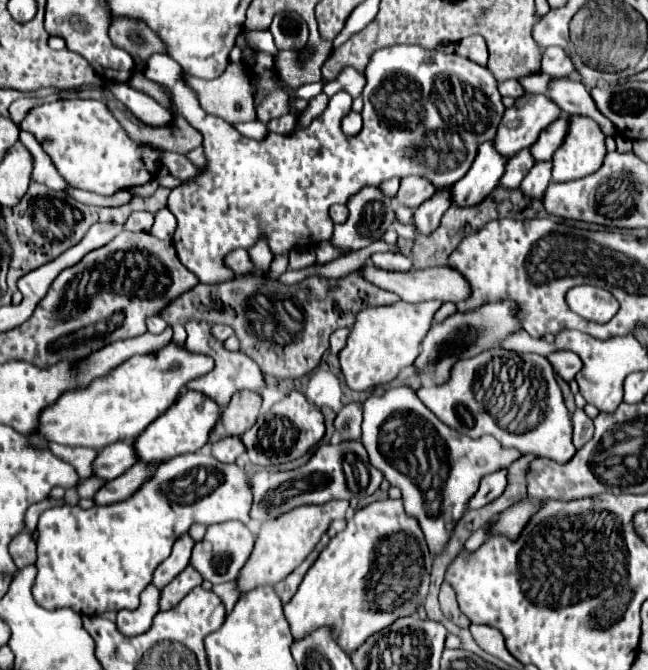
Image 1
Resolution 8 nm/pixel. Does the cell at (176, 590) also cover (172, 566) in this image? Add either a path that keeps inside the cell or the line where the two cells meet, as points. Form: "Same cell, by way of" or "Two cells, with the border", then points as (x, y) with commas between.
Two cells, with the border (161, 591), (189, 565)

